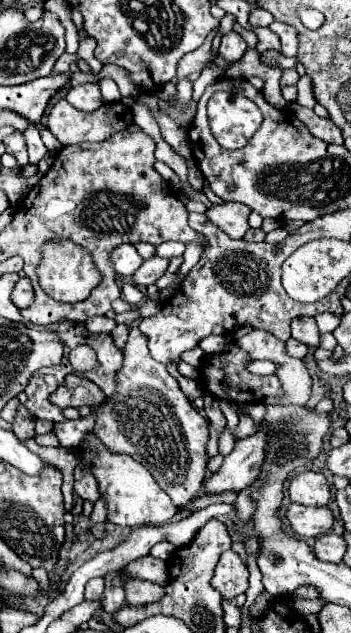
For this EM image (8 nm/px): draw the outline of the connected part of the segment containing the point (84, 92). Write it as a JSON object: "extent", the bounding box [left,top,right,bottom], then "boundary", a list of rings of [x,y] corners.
{"extent":[67,83,103,113],"boundary":[[[87,83],[87,85],[73,87],[67,93],[67,101],[75,109],[85,111],[85,113],[91,113],[91,111],[99,109],[99,105],[103,105],[103,97],[101,97],[101,91],[99,91],[99,85],[97,83]]]}

